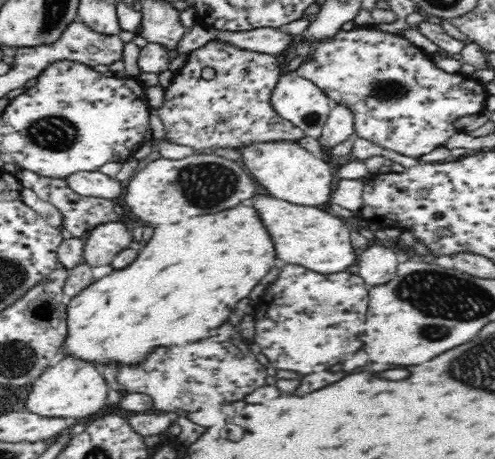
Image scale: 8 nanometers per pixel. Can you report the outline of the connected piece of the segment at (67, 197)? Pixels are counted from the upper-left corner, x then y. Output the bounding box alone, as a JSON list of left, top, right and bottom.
[16,170,120,237]

